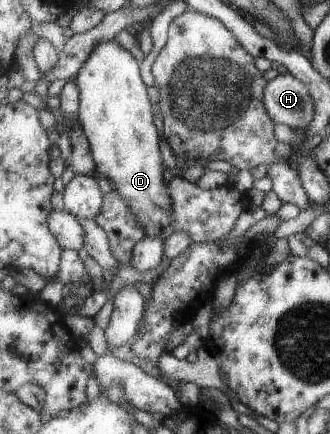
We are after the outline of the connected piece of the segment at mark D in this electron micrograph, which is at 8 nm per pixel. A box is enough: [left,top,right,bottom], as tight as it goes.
[76,40,175,240]

